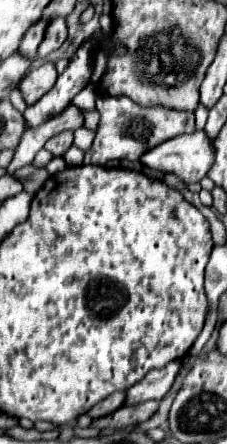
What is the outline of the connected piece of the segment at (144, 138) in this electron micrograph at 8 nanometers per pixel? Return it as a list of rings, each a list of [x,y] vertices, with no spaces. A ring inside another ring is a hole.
[[[98,97],[96,109],[100,111],[100,129],[96,131],[94,145],[84,155],[84,165],[106,165],[112,159],[136,161],[148,149],[168,141],[176,135],[194,131],[194,113],[166,109],[166,107],[138,107],[128,97]]]

